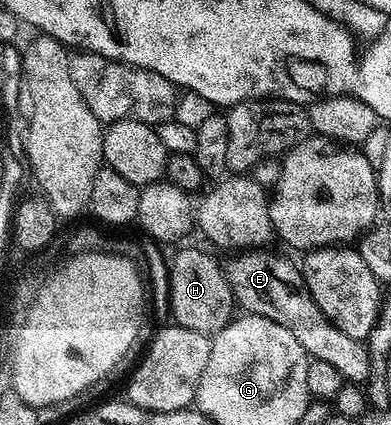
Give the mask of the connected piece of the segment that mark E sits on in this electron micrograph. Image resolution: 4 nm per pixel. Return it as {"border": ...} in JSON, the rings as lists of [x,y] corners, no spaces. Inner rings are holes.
{"border":[[[252,250],[238,254],[231,264],[225,265],[226,277],[232,286],[237,307],[251,316],[272,318],[272,322],[280,322],[284,330],[289,330],[296,337],[296,342],[304,346],[307,356],[329,362],[340,370],[343,381],[365,385],[372,372],[372,358],[366,349],[365,340],[348,338],[344,330],[336,330],[328,318],[316,306],[312,294],[302,277],[301,267],[271,250]]]}

